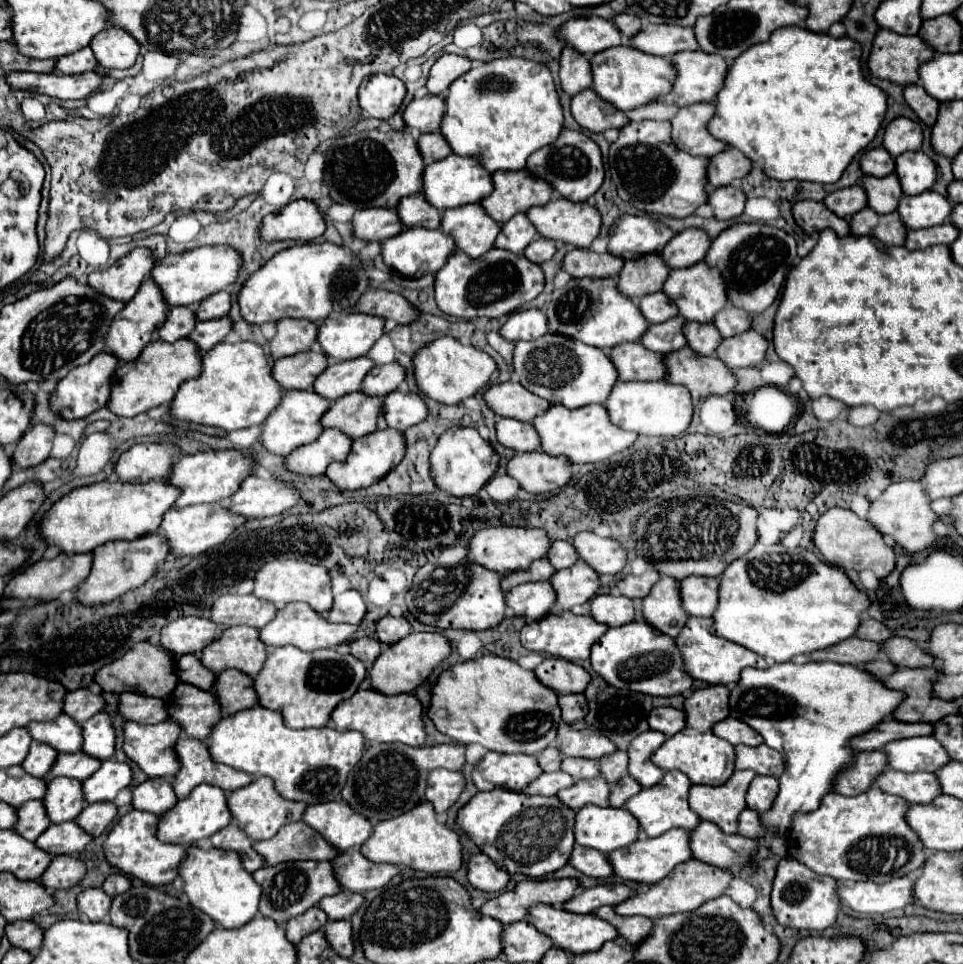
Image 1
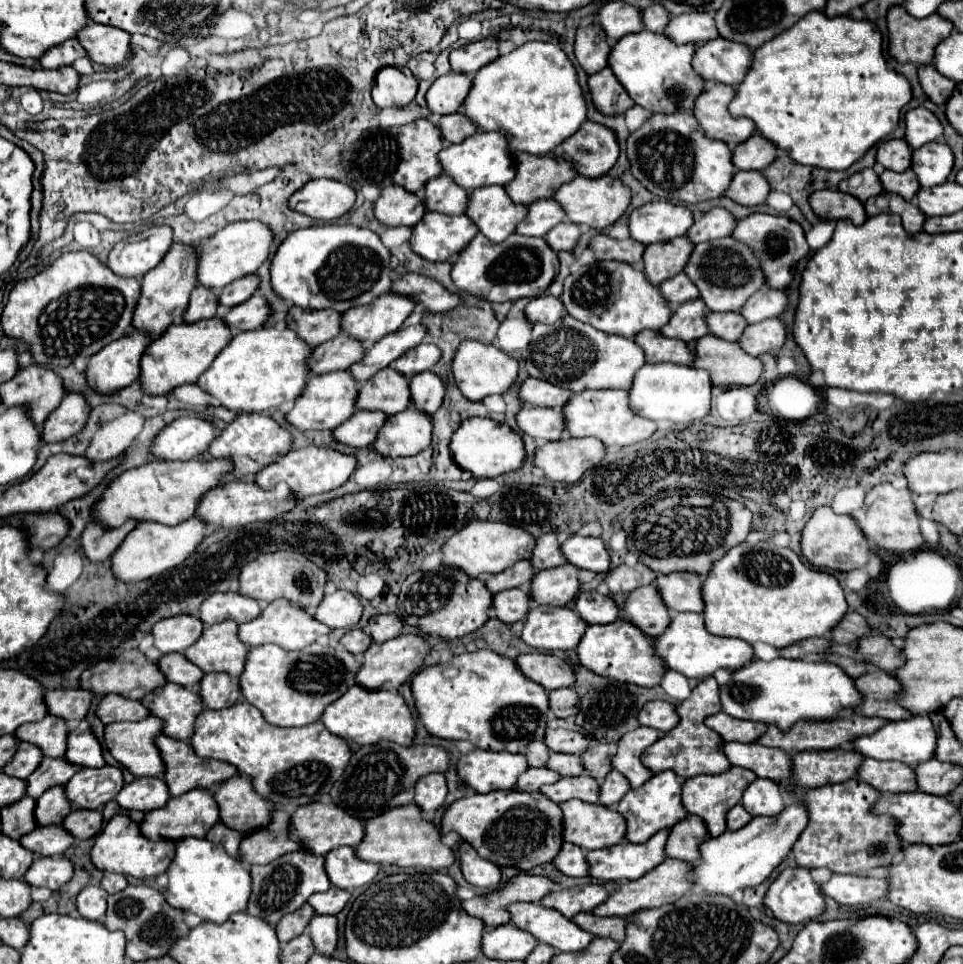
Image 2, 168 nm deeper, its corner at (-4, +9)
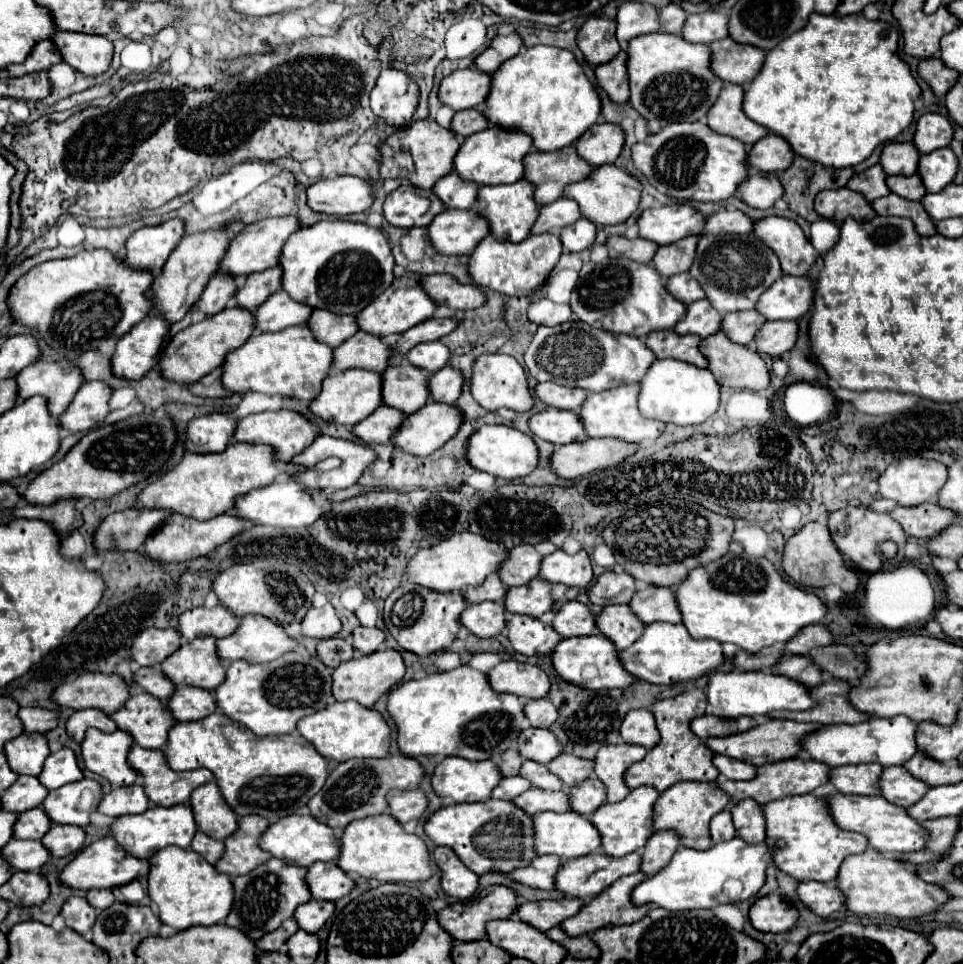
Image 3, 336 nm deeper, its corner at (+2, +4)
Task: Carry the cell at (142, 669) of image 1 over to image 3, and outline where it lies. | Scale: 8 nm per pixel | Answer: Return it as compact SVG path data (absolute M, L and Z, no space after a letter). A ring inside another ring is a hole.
M80 674L76 680L60 684L50 696L50 700L60 708L96 708L106 714L120 710L128 698L130 688L116 674Z

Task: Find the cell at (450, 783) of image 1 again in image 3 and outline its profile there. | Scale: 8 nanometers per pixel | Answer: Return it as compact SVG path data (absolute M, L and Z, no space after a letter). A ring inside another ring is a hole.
M420 788L416 790L392 790L388 792L388 808L390 816L396 822L406 824L408 820L420 818L428 806L428 800Z

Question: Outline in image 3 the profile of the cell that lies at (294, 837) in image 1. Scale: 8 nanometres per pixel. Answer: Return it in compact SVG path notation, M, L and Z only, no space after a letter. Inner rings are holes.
M256 814L240 818L238 830L224 840L226 850L222 858L214 864L216 870L228 876L240 876L264 864L270 854L264 854L264 850L260 850L256 842L260 840L260 834L268 828L268 824L270 822L264 822L264 818L256 818Z

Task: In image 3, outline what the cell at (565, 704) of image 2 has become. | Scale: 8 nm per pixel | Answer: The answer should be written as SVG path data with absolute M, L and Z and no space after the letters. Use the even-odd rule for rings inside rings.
M548 698L528 700L524 704L524 716L534 728L548 728L552 726L552 722L556 722L556 708L552 706L552 702L548 702Z

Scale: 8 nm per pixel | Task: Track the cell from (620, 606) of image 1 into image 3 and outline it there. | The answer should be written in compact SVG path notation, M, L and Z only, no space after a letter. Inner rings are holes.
M576 600L566 602L554 616L552 628L562 636L562 638L572 638L572 636L590 636L596 634L594 628L594 616L588 610L586 604L580 604Z

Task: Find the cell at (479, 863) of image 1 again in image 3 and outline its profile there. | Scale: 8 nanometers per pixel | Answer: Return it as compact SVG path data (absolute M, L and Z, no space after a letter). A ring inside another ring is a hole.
M436 848L434 858L442 872L440 886L444 894L460 900L474 896L474 892L478 890L478 876L472 874L460 860L456 860L456 854L452 854L452 850Z

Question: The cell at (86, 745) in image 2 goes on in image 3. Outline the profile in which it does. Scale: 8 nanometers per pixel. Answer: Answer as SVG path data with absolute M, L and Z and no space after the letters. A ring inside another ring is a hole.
M60 748L56 754L50 754L38 774L38 780L46 790L56 790L64 784L82 780L82 770L78 768L74 752L70 748Z

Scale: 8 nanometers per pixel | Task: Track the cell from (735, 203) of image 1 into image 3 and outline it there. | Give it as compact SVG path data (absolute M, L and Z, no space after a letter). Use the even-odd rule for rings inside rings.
M762 172L750 174L738 190L740 200L744 200L752 208L770 208L770 206L774 206L774 202L784 194L784 188L782 188L780 180L776 178L776 174L772 174L772 176L762 174Z

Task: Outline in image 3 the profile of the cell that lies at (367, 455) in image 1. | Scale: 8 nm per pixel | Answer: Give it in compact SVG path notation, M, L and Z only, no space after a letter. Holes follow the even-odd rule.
M428 402L418 412L410 414L394 434L392 444L414 456L428 456L442 448L462 424L462 412L456 406Z

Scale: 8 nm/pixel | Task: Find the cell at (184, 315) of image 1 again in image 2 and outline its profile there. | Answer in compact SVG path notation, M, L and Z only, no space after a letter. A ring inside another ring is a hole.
M198 285L192 293L190 293L190 303L186 313L182 315L184 323L194 323L200 319L210 319L216 315L218 309L218 299L214 293L210 293L208 289L202 289L202 285Z

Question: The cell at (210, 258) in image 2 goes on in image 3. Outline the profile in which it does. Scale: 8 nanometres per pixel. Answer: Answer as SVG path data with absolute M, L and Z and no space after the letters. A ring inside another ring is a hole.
M280 216L280 218L266 218L266 220L258 220L254 224L248 224L240 230L240 234L232 240L232 244L228 246L228 252L224 256L224 260L220 262L220 270L230 272L232 276L246 276L252 272L260 272L266 270L270 266L278 266L280 262L280 252L284 242L298 232L300 220L292 218L292 216Z

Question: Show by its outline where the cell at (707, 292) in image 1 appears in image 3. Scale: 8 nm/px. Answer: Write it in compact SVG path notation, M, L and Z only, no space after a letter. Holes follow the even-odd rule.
M704 234L698 242L690 274L704 286L712 306L728 314L754 308L760 294L782 276L782 268L776 254L754 234Z

